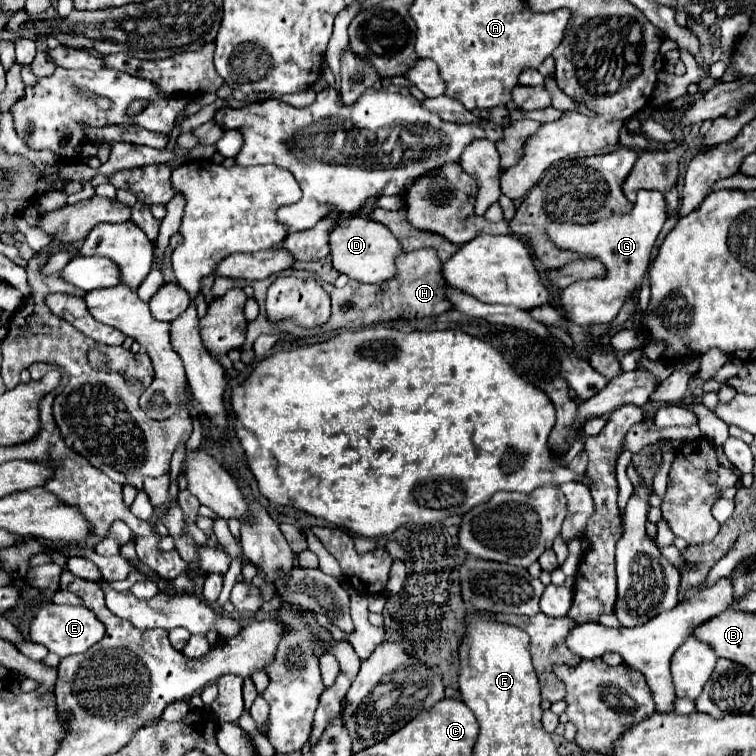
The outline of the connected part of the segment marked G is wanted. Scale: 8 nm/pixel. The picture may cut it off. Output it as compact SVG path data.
M640 191L634 209L628 215L616 215L610 219L600 219L590 225L576 223L552 223L548 225L548 237L560 247L568 251L576 251L582 255L592 255L600 259L608 275L604 279L576 281L568 285L560 293L560 309L568 313L570 321L586 327L588 323L610 323L624 301L640 291L640 283L650 261L650 251L656 243L656 237L666 221L666 201L660 191Z

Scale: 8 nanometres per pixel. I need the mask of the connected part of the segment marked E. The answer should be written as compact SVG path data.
M46 603L36 611L36 615L30 621L30 639L34 643L44 645L48 651L52 651L60 657L68 657L68 655L74 655L74 653L84 653L88 647L92 647L102 637L104 637L104 625L84 605L70 607L70 605Z

